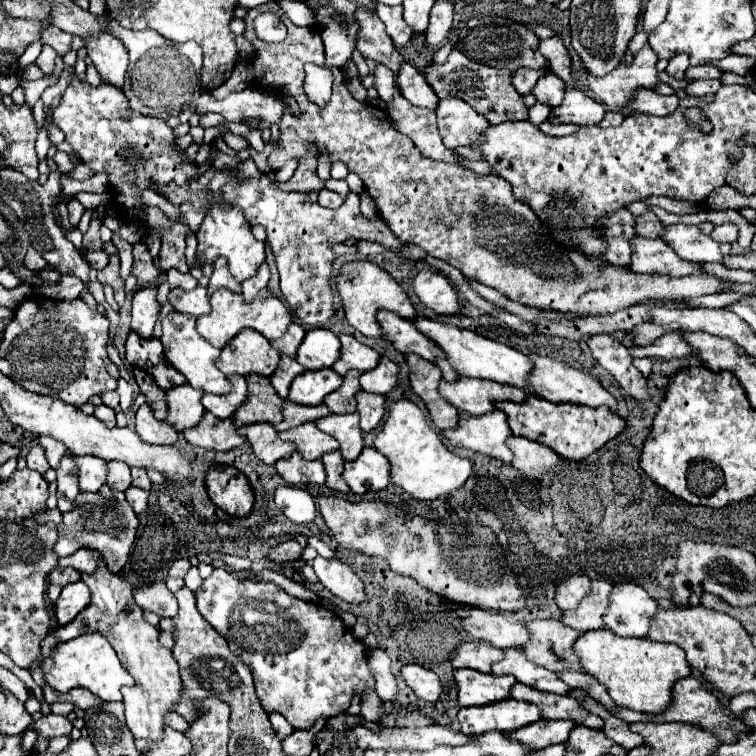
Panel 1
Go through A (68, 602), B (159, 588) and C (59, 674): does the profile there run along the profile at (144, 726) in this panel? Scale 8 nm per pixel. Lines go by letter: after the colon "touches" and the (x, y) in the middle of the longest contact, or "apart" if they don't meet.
A: touches (85, 607)
B: touches (135, 600)
C: touches (115, 652)

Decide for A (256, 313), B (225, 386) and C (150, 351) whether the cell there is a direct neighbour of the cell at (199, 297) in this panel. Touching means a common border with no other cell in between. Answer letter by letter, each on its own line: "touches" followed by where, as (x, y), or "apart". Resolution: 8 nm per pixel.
A: touches (210, 307)
B: touches (185, 313)
C: apart

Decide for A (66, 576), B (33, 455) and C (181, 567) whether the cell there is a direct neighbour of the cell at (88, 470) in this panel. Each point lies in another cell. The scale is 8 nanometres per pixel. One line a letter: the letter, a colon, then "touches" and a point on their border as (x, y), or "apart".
A: apart
B: apart
C: apart

